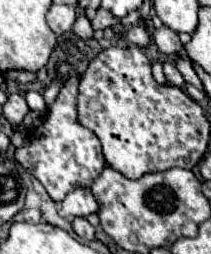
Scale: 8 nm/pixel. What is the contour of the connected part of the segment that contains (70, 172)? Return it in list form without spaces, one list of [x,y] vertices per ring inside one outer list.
[[[70,77],[58,99],[50,105],[44,123],[30,133],[30,143],[16,149],[16,161],[26,167],[46,189],[52,201],[62,201],[76,187],[90,187],[106,167],[98,137],[78,123],[76,115],[78,77]]]

